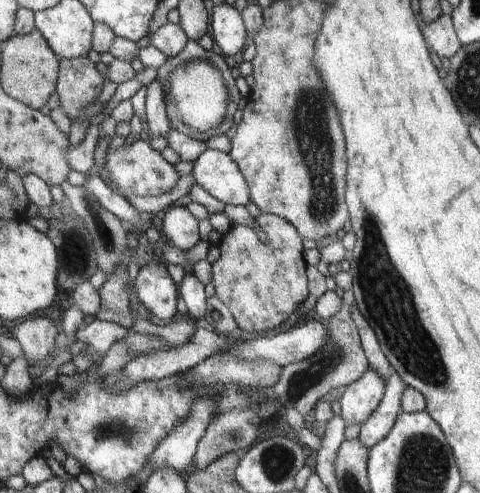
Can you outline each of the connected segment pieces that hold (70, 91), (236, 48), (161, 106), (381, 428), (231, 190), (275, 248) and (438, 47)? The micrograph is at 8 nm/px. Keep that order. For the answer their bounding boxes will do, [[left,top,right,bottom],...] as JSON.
[[59,57,107,122],[211,3,247,57],[146,80,173,152],[359,372,407,450],[193,148,251,209],[210,213,308,332],[418,14,461,58]]

